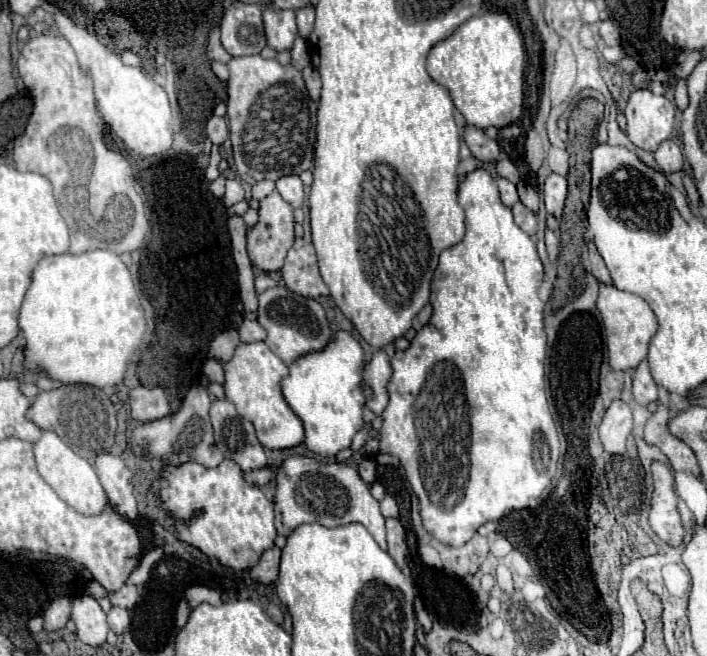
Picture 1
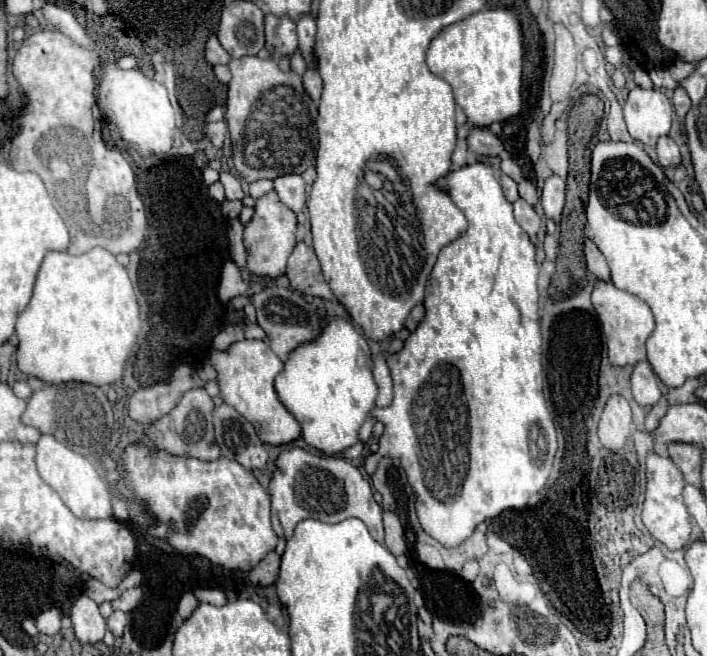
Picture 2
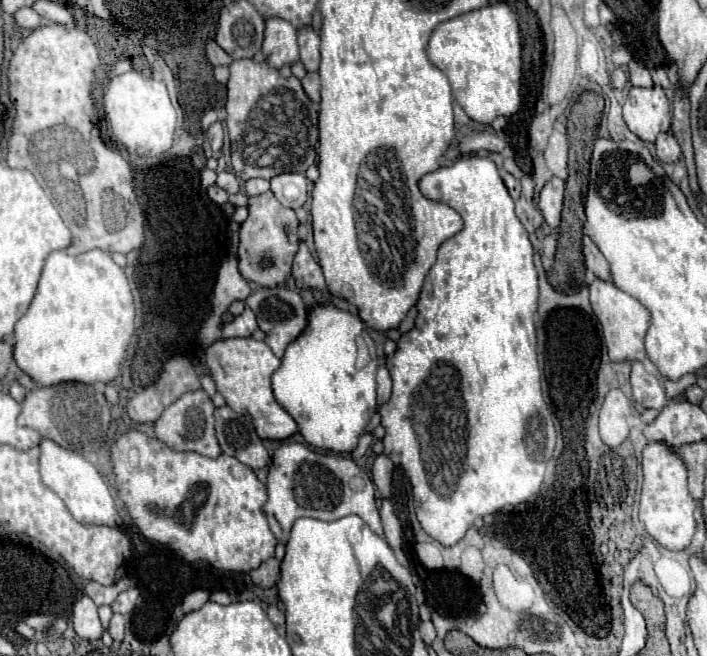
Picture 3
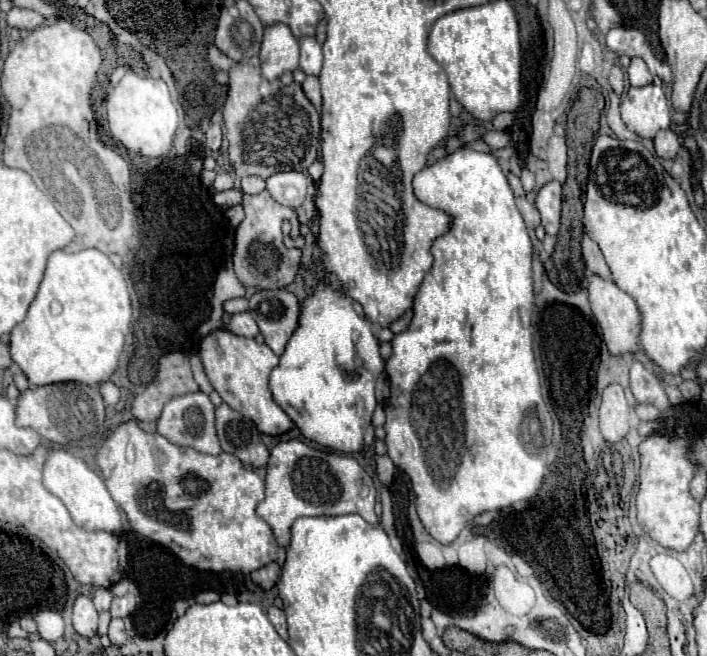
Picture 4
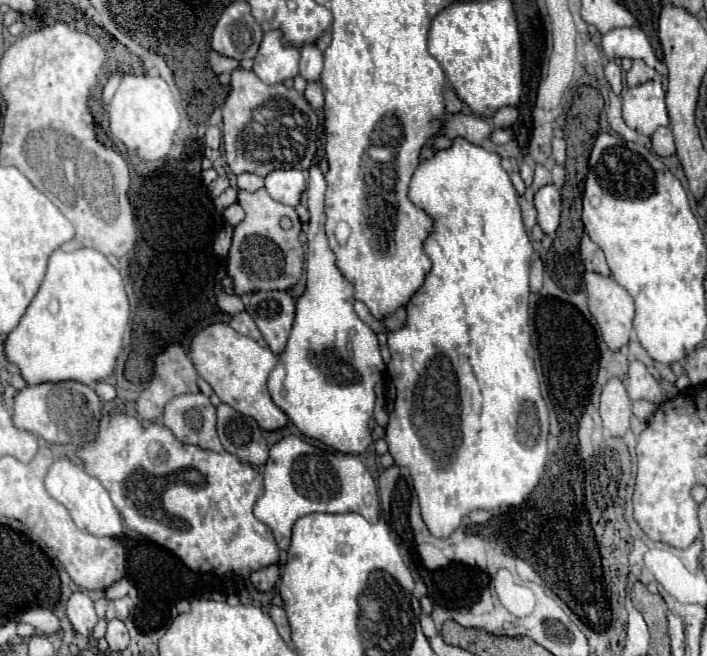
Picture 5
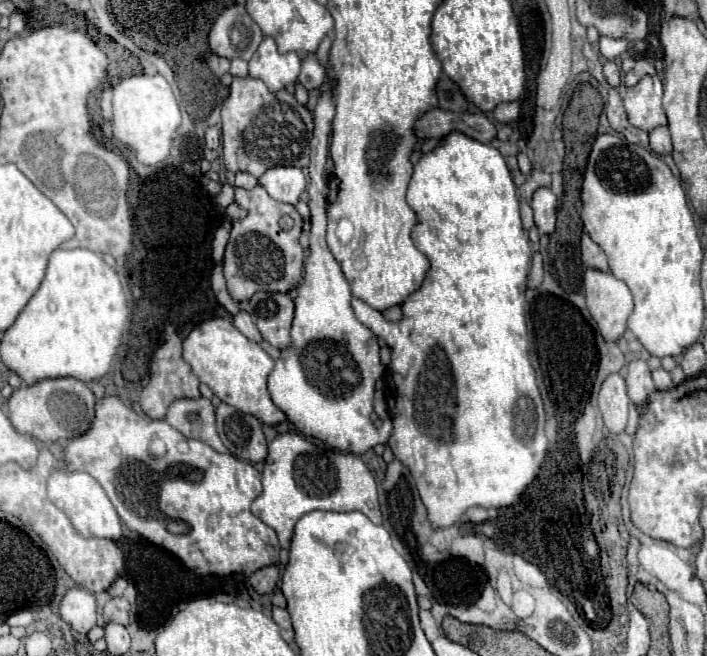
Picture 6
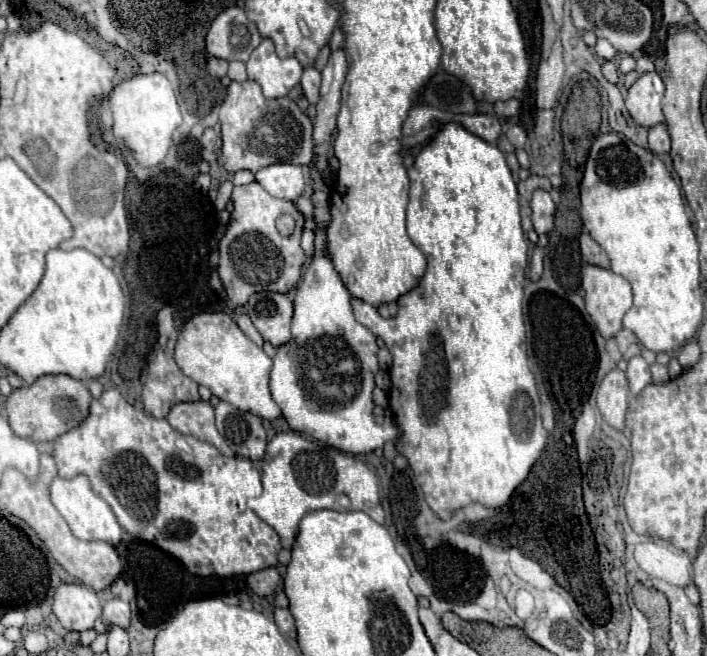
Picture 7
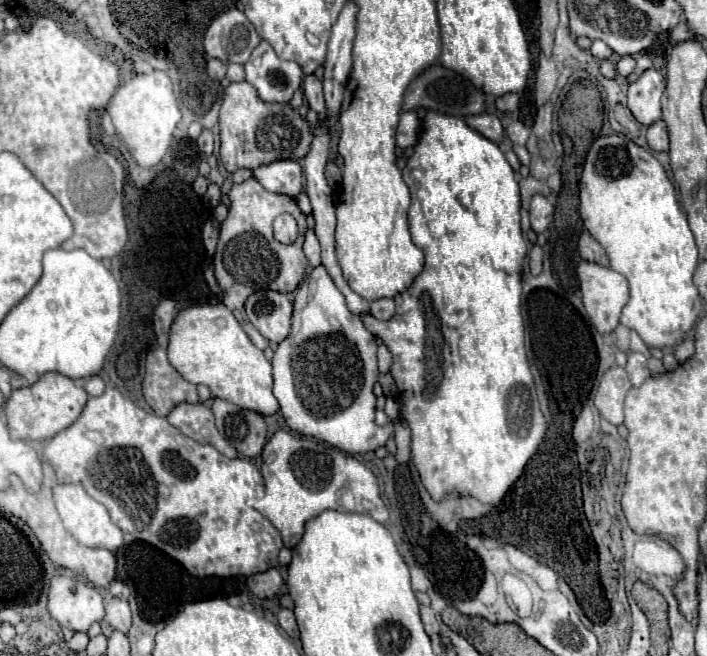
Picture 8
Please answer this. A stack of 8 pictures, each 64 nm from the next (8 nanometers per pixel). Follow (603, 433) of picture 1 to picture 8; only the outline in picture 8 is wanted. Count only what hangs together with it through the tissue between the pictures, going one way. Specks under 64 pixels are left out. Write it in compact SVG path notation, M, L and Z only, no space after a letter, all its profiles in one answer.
M612 366L598 386L594 404L598 412L614 426L624 422L624 396L630 388L632 384L628 380L628 374L620 366Z

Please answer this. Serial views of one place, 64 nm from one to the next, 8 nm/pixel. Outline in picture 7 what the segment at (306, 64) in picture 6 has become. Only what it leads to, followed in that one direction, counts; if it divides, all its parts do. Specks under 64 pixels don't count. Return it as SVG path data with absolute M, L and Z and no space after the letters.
M308 66L304 68L304 74L302 74L302 90L304 90L304 96L308 98L310 104L316 104L318 98L320 98L320 72L314 68L314 66Z

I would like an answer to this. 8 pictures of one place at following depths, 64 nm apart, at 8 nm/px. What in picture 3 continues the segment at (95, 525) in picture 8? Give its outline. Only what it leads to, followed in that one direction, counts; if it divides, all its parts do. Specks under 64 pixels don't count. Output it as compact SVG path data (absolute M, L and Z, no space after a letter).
M42 440L40 442L40 474L42 474L42 482L64 500L64 504L68 506L76 522L104 524L104 526L116 526L116 528L122 526L122 518L116 510L116 502L112 498L108 484L104 482L98 468L92 462L88 462L84 456L72 450L66 450L52 440Z

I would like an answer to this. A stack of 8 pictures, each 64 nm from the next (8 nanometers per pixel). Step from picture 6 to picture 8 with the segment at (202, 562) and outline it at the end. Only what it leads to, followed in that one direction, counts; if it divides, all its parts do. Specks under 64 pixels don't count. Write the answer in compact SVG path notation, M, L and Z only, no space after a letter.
M106 388L102 396L90 398L80 418L44 444L42 460L54 468L60 484L84 484L84 490L106 506L120 530L160 548L198 578L252 576L276 566L282 536L266 516L246 504L248 498L264 494L260 470L246 458L230 460L210 444L184 440L164 416L138 408L118 388Z

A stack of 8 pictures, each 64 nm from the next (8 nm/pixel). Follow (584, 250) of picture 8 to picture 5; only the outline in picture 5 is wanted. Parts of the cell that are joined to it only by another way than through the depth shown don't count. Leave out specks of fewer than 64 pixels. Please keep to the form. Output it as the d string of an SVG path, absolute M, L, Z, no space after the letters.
M586 234L582 236L582 242L580 242L580 254L582 254L582 262L584 262L586 270L598 272L602 276L610 276L610 268L604 260L604 252Z

